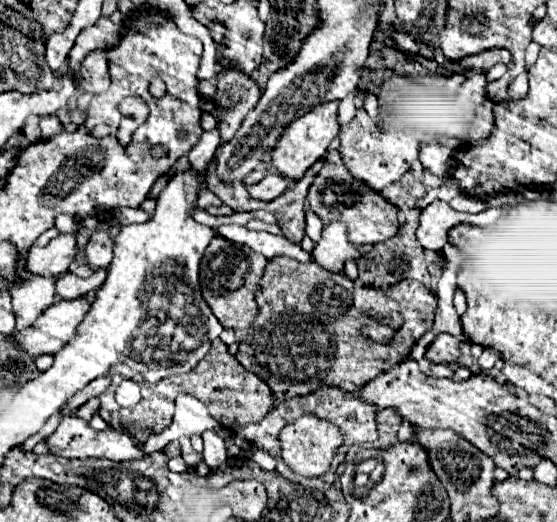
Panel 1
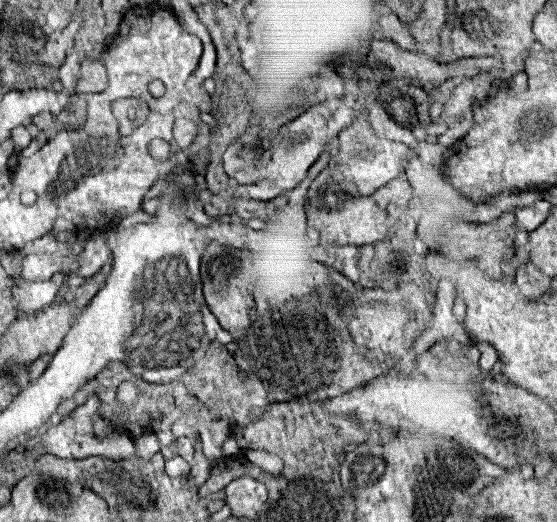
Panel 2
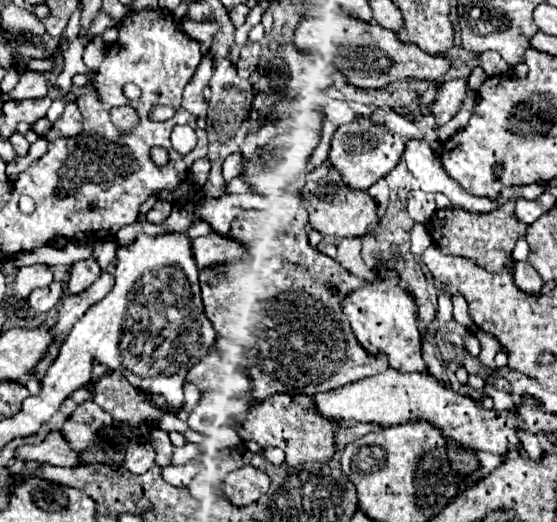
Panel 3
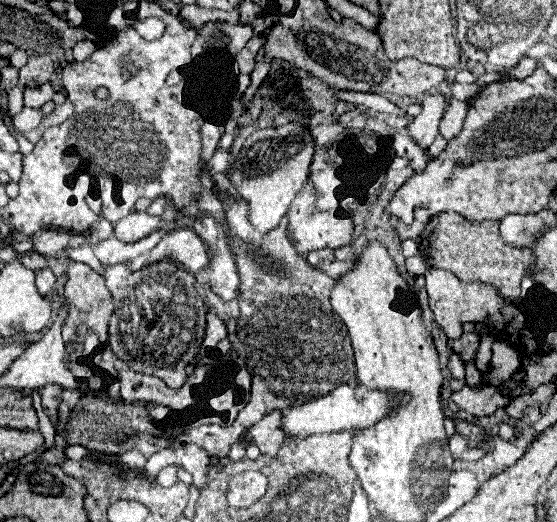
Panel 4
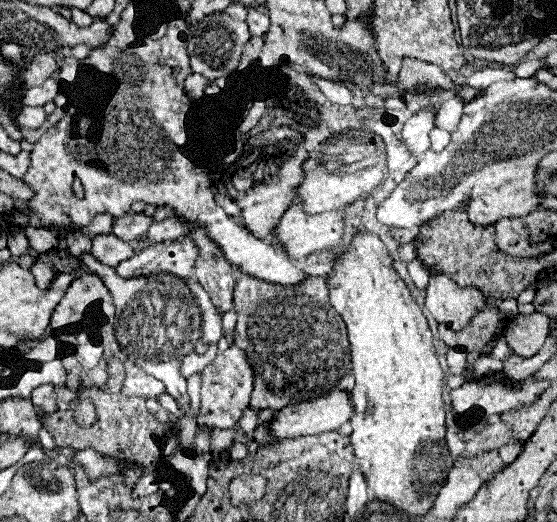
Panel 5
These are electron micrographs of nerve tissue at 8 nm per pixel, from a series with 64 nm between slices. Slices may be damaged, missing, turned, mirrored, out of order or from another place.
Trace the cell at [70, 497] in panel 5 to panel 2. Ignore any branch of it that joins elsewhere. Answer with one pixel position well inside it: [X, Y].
[38, 499]

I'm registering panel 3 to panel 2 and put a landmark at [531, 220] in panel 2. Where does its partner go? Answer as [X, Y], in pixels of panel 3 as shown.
[532, 212]

